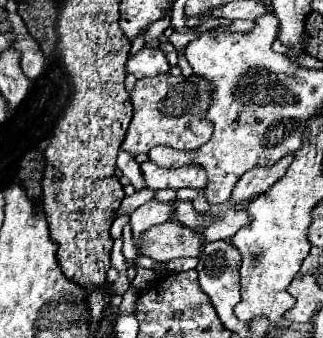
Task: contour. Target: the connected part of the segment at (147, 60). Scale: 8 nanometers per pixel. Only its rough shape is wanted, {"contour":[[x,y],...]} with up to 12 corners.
{"contour":[[142,48],[126,70],[136,78],[168,73],[160,48]]}

